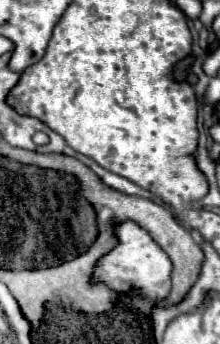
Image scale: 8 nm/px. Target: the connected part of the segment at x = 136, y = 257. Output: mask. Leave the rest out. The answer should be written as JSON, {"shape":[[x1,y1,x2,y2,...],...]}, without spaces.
{"shape":[[124,220,114,226,116,246,98,258,90,282,104,284,118,294,132,294,140,292,144,298,152,302,164,302,170,294,170,274,172,274,172,260,170,256,156,244,156,240,134,220]]}

